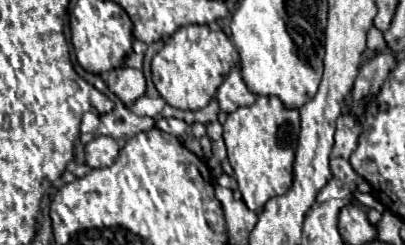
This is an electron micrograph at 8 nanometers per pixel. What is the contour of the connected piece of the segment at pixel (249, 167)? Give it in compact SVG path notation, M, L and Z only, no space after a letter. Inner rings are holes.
M258 97L250 107L240 107L228 115L224 123L224 141L228 161L234 169L234 179L242 193L242 201L254 213L262 213L266 201L284 195L294 179L294 151L298 147L300 115L296 109L286 109L280 99Z

